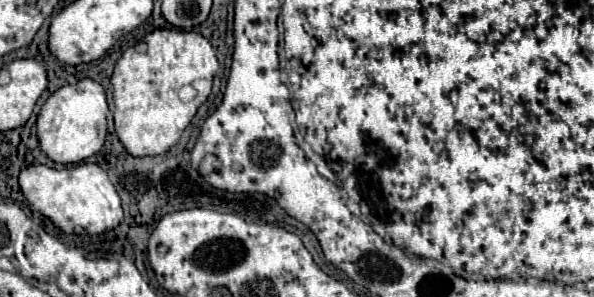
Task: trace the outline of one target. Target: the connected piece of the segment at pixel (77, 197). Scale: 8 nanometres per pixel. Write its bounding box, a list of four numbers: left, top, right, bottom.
[20,163,122,235]

